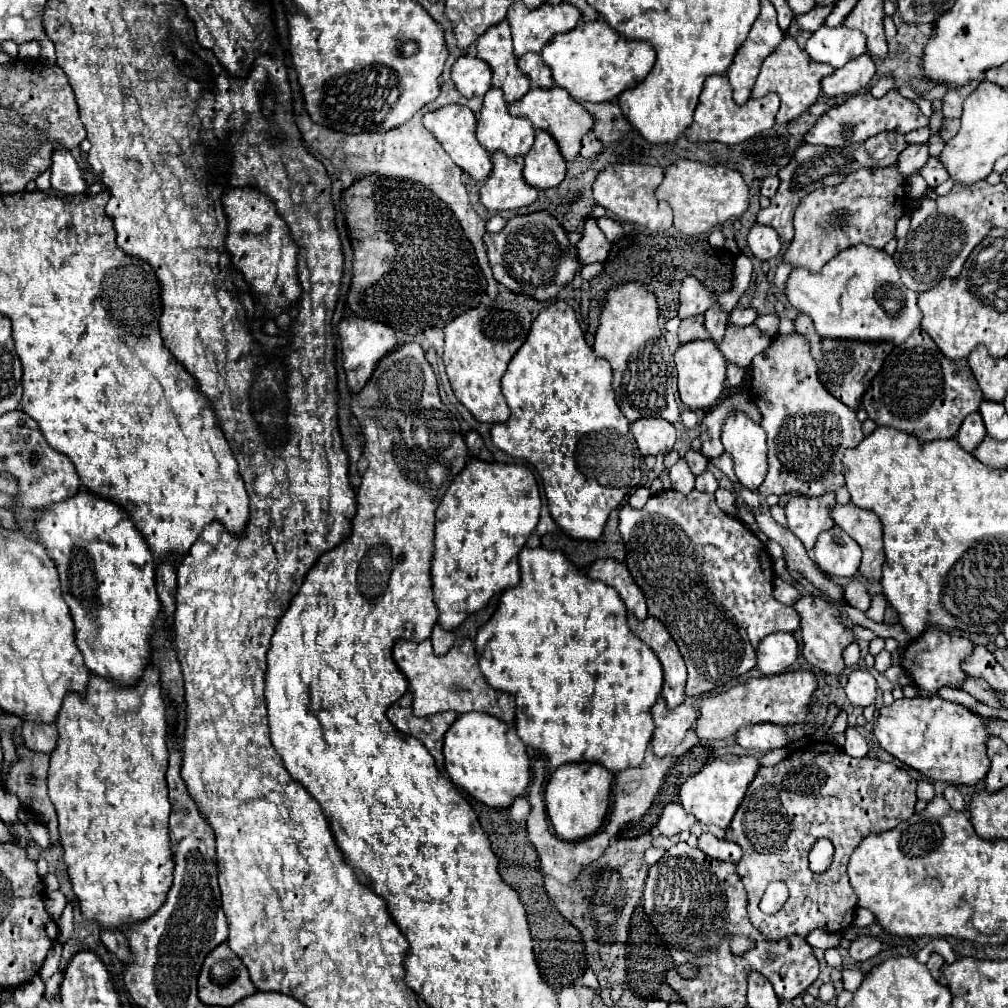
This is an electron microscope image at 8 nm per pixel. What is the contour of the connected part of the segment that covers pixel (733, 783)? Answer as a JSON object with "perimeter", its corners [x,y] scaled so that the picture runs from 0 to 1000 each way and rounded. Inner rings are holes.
{"perimeter":[[[715,749],[711,753],[707,753],[705,757],[697,759],[697,763],[684,771],[676,783],[674,783],[674,797],[678,799],[678,803],[686,809],[691,811],[691,814],[703,818],[711,818],[715,822],[721,822],[733,797],[737,795],[737,789],[741,785],[741,781],[745,779],[745,773],[749,771],[751,763],[755,761],[753,753],[747,749],[741,751],[733,751],[733,749]]]}

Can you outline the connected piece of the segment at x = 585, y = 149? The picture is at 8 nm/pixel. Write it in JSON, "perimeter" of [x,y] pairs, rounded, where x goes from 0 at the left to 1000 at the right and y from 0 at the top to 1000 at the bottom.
{"perimeter":[[[584,130],[578,138],[576,138],[576,154],[578,156],[590,156],[592,152],[598,150],[596,140],[588,134],[588,130]]]}

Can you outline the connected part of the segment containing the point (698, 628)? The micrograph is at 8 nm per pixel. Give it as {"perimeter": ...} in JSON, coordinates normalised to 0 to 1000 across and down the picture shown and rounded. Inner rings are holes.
{"perimeter":[[[688,485],[686,489],[678,491],[678,489],[672,489],[672,487],[656,487],[652,491],[648,491],[642,501],[638,505],[628,505],[624,501],[620,501],[616,507],[614,507],[614,527],[616,527],[616,533],[622,541],[622,563],[628,570],[628,574],[632,576],[632,580],[636,582],[636,586],[640,588],[640,594],[642,594],[642,604],[644,604],[644,610],[656,614],[656,618],[660,618],[662,626],[668,630],[670,638],[674,640],[674,646],[680,654],[680,660],[682,660],[682,666],[684,666],[684,676],[682,676],[682,689],[686,691],[691,691],[691,689],[697,689],[697,688],[705,688],[707,684],[711,684],[713,680],[745,666],[749,662],[749,644],[751,640],[755,638],[757,632],[765,630],[765,628],[771,628],[771,626],[783,626],[787,628],[789,624],[793,624],[793,610],[787,602],[781,602],[777,598],[773,598],[769,592],[767,592],[767,574],[769,574],[769,568],[767,568],[767,559],[765,559],[765,553],[759,545],[759,541],[729,513],[717,509],[711,499],[709,499],[709,493],[703,491],[703,489],[693,489],[691,485]]]}

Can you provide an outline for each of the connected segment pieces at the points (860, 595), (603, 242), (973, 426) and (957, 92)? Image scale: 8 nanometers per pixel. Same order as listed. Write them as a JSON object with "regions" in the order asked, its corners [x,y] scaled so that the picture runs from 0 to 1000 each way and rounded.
{"regions":[[[[844,574],[840,578],[840,582],[838,582],[838,594],[840,594],[840,598],[844,602],[850,602],[854,606],[860,606],[862,600],[864,600],[864,590],[862,590],[860,582],[854,576],[850,576],[850,574]]],[[[582,217],[580,231],[570,245],[572,245],[574,261],[584,263],[584,261],[590,261],[590,259],[600,259],[602,253],[604,253],[606,241],[600,237],[600,233],[592,225],[590,217]]],[[[967,408],[967,410],[957,414],[957,418],[955,418],[955,422],[949,430],[949,438],[957,447],[963,449],[973,439],[973,436],[977,432],[979,432],[979,428],[977,428],[977,422],[975,422],[975,416],[973,416],[971,408]]],[[[961,80],[955,88],[940,89],[935,97],[935,112],[938,117],[952,117],[955,112],[955,100],[969,88],[971,80]]]]}

